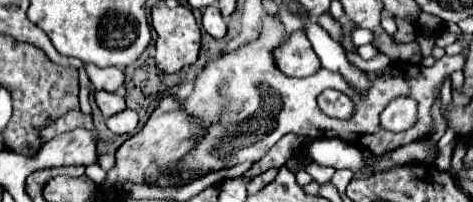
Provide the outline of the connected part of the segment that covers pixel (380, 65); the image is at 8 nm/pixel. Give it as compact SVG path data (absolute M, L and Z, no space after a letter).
M346 52L346 55L350 63L366 72L384 72L392 64L392 60L384 54L377 55L368 61L364 61L356 53Z

